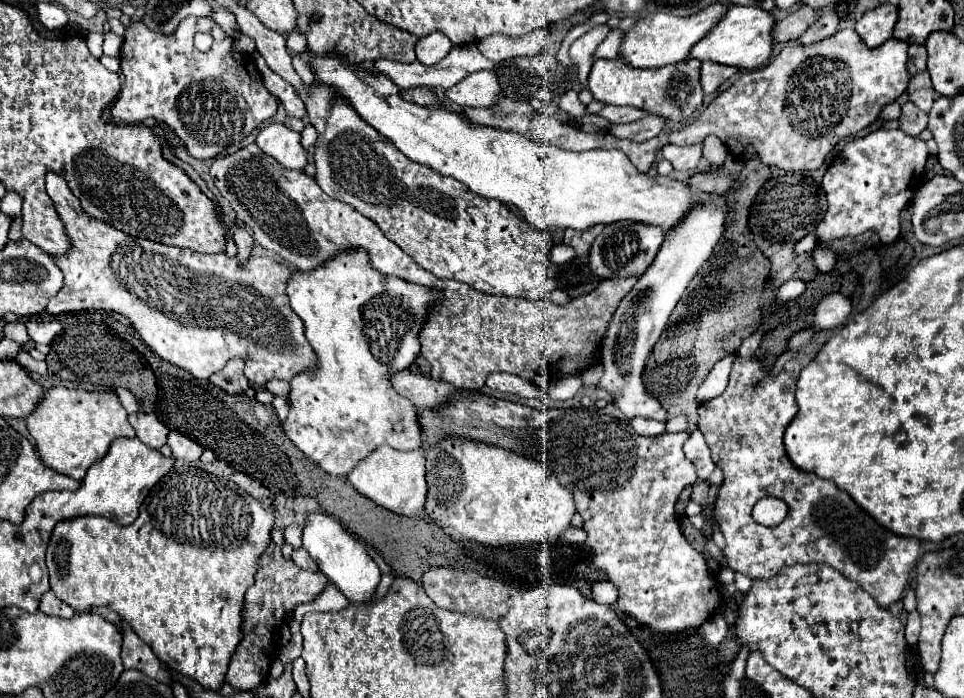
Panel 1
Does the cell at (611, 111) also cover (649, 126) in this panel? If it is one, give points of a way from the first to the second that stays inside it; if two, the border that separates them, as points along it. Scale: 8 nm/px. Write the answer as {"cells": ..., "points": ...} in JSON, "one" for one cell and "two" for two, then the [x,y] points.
{"cells":"two","points":[[611,124],[633,123],[639,121],[640,119],[643,119],[644,117],[646,117],[646,115],[649,114]]}

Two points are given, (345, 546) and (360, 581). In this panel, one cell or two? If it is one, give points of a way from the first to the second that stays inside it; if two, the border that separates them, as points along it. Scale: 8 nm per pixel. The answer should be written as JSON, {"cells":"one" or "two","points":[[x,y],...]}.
{"cells":"one","points":[[352,567]]}

